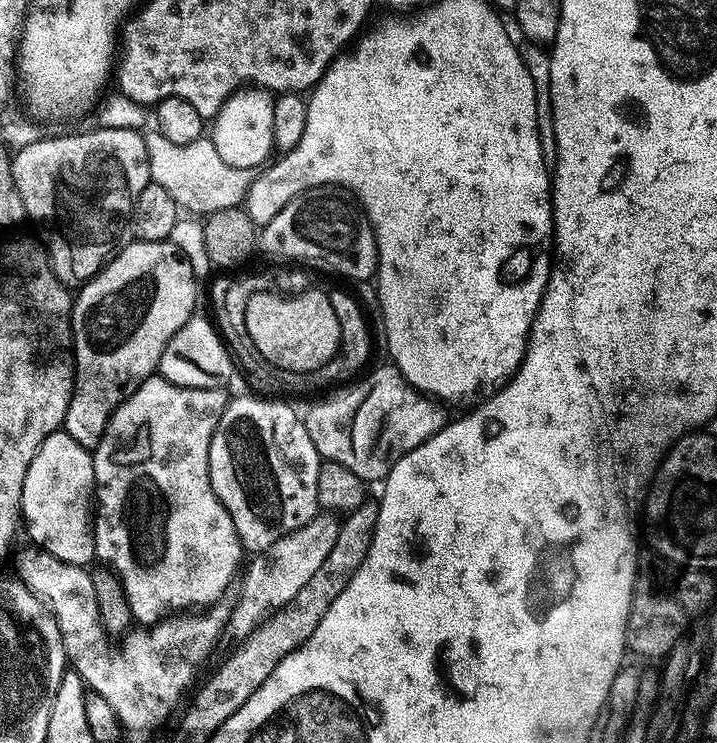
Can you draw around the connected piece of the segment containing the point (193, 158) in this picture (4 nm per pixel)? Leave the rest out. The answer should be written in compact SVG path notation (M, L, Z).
M159 130L143 133L148 151L151 183L162 186L170 198L174 198L177 209L207 214L235 208L241 203L249 185L254 179L251 168L235 168L222 162L222 154L212 144L211 139L201 138L185 144L174 144Z

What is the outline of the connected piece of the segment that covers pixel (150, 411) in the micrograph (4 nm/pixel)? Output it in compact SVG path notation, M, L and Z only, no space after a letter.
M153 374L148 380L142 382L142 386L138 386L138 390L134 390L134 394L125 396L124 401L116 407L114 414L108 419L108 425L104 436L100 439L99 446L94 449L92 458L96 475L94 500L95 496L97 500L96 512L94 508L94 556L96 552L98 559L105 560L108 563L105 565L110 566L111 571L120 580L132 615L139 623L141 620L142 623L151 625L153 622L163 621L169 614L176 614L179 608L192 608L195 604L214 603L227 590L228 583L232 579L235 581L241 571L242 545L240 539L234 530L234 522L230 518L230 514L222 506L218 494L214 494L208 473L208 447L212 441L212 431L218 426L230 399L229 393L226 393L224 388L183 388L177 384L171 384L169 380L165 380L159 374Z

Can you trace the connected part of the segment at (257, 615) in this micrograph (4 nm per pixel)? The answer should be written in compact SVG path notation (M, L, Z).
M317 514L310 522L306 522L306 526L302 526L298 530L283 536L278 542L274 542L267 550L266 559L268 564L263 564L263 559L252 558L252 561L247 561L246 571L243 573L240 584L240 597L236 600L236 605L232 608L232 617L226 620L226 628L233 632L238 638L248 637L252 631L278 608L283 608L284 605L290 603L294 598L294 594L298 594L298 590L302 586L306 586L306 582L310 582L310 578L314 578L318 566L322 566L322 562L326 562L326 554L330 554L330 550L334 550L334 542L338 542L338 530L340 529L341 521L332 514Z

